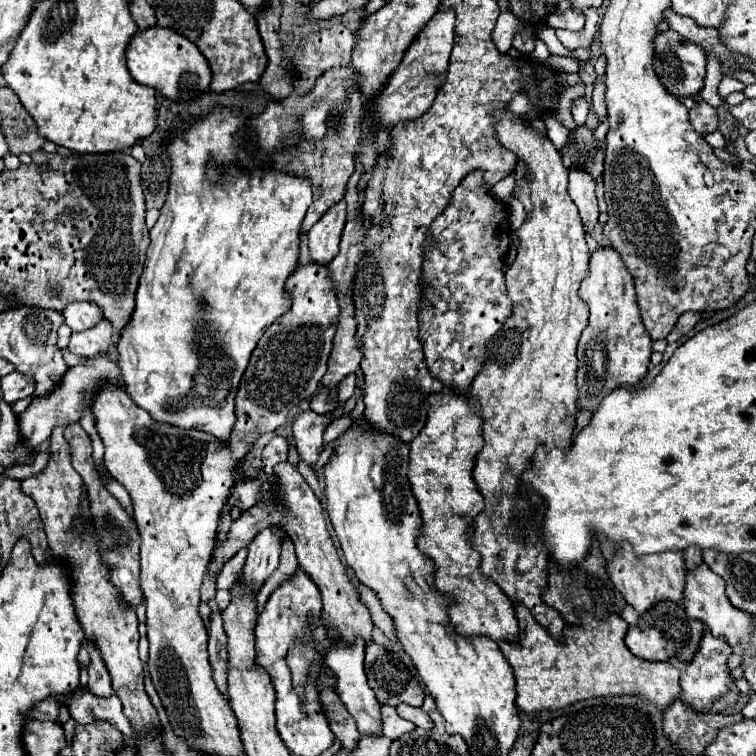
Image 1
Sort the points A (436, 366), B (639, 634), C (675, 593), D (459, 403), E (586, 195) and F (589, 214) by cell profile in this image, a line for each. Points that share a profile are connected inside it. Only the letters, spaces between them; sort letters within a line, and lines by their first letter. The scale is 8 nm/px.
A
B
C
D
E F

